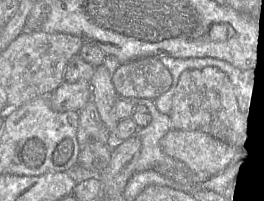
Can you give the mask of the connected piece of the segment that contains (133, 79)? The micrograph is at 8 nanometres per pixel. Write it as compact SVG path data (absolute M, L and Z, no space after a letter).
M157 56L137 58L119 65L111 76L119 98L155 100L167 92L172 75Z

